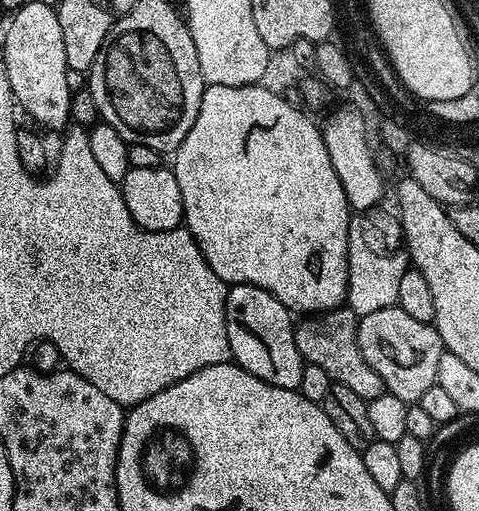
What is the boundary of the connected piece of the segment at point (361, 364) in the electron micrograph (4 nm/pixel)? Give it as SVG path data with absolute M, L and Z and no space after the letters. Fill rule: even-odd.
M346 306L333 308L329 312L308 315L295 325L297 350L306 363L321 366L321 370L329 374L332 384L349 386L349 390L354 390L366 401L381 398L381 394L387 391L387 387L385 382L381 382L377 370L373 370L373 366L369 366L369 362L365 362L365 357L361 355L361 346L357 346L358 329L359 317Z

